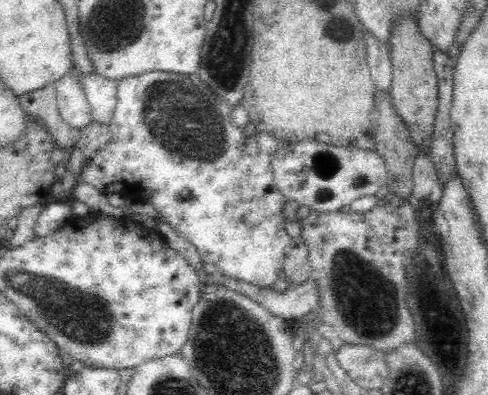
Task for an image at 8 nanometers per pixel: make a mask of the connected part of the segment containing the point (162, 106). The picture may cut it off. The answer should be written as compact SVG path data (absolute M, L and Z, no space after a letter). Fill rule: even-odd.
M146 71L142 75L124 77L124 79L118 80L116 82L117 106L114 108L114 113L109 123L113 137L104 149L101 149L96 155L88 159L87 164L83 167L80 175L78 175L78 182L90 183L92 187L96 187L96 189L105 194L120 193L124 198L130 198L132 201L152 203L157 215L198 250L203 262L213 263L217 266L219 272L228 277L233 277L261 288L273 288L274 283L281 279L280 271L284 269L284 249L292 243L292 237L288 235L284 224L287 220L284 217L284 205L289 199L276 188L272 177L272 168L270 168L272 153L280 147L281 142L268 132L257 131L250 137L244 136L244 128L238 127L232 122L232 116L230 116L233 110L232 106L226 100L217 97L197 74L182 75L180 73L166 73L165 71Z

